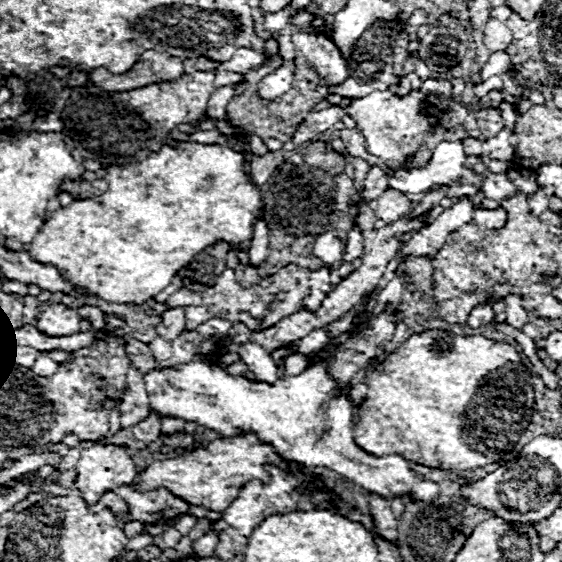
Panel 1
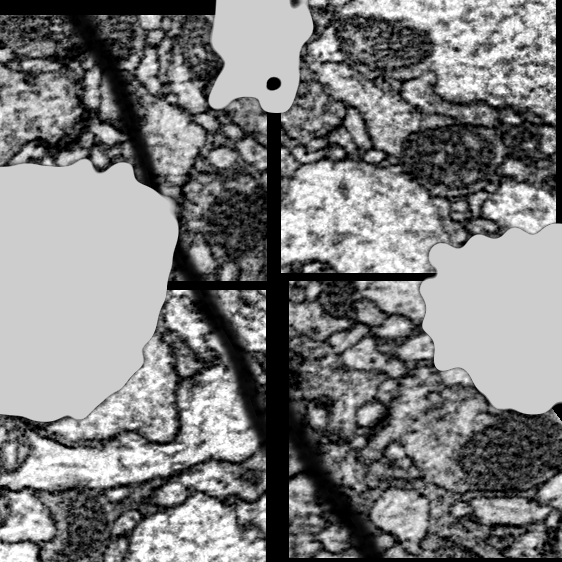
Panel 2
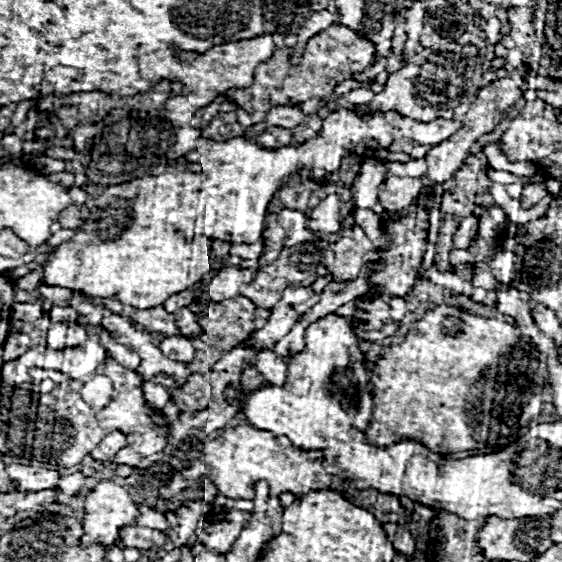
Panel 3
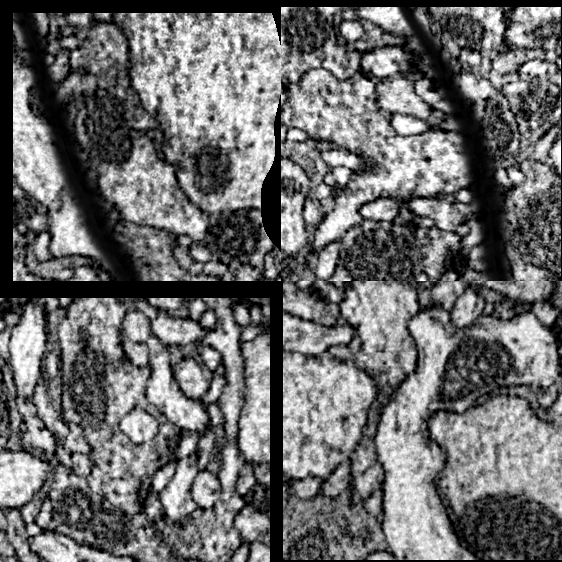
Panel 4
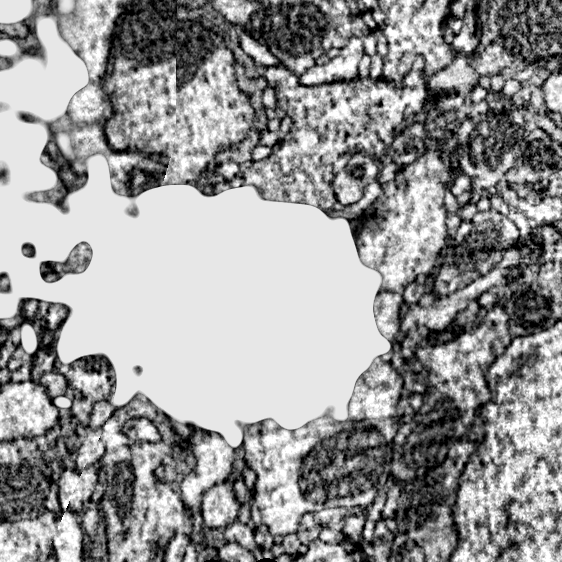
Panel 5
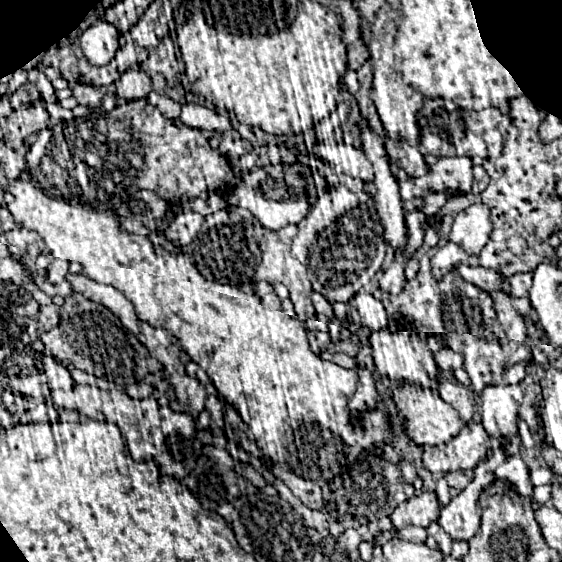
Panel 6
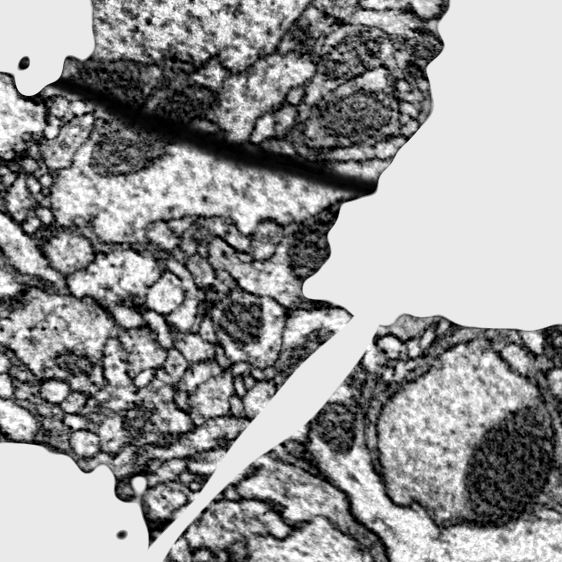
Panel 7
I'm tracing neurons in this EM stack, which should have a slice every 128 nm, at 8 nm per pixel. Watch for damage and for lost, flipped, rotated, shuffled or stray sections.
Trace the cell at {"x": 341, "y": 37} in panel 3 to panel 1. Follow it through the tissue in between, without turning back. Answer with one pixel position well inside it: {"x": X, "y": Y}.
{"x": 319, "y": 66}

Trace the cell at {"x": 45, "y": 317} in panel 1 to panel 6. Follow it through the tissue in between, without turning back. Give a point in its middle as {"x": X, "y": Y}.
{"x": 429, "y": 420}

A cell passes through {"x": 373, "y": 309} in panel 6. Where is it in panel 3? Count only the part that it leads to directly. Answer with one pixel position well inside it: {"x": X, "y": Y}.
{"x": 177, "y": 348}

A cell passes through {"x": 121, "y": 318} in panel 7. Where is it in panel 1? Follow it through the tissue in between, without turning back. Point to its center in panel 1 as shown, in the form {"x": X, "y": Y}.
{"x": 304, "y": 417}

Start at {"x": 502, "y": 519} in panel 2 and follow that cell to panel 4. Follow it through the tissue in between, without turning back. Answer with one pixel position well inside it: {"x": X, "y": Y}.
{"x": 51, "y": 422}

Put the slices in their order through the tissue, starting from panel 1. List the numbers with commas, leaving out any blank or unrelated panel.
1, 2, 3, 4, 5, 7, 6

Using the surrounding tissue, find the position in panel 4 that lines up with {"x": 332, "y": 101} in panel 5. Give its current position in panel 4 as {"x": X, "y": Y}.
{"x": 398, "y": 182}

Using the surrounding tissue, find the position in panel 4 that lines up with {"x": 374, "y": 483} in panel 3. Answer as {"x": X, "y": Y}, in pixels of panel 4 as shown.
{"x": 393, "y": 428}

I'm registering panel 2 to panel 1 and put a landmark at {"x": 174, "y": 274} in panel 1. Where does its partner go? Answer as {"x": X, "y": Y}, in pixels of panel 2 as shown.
{"x": 372, "y": 298}

